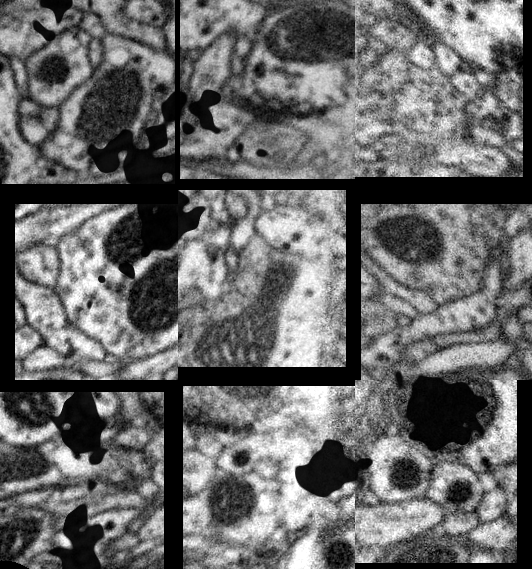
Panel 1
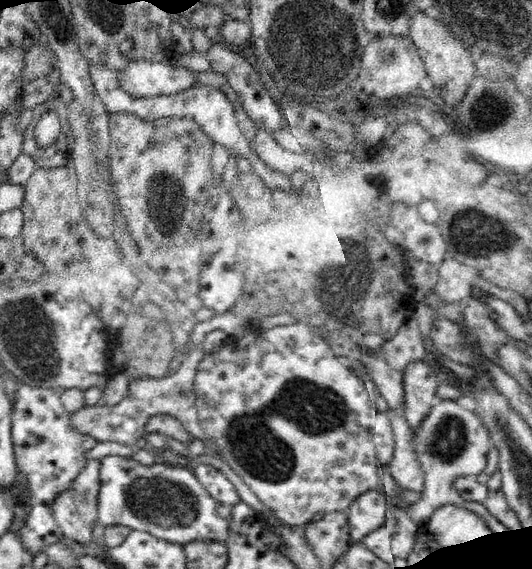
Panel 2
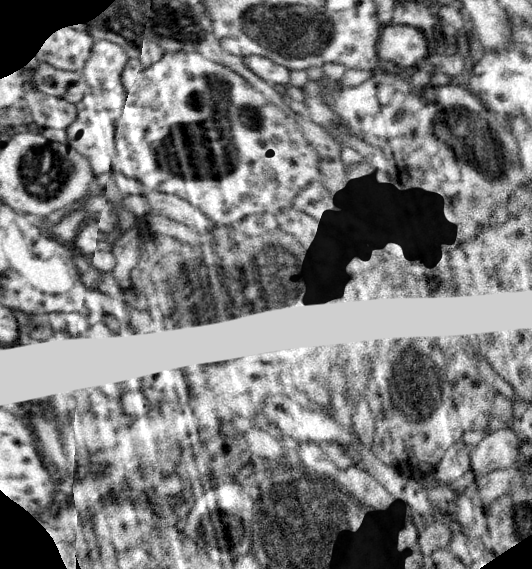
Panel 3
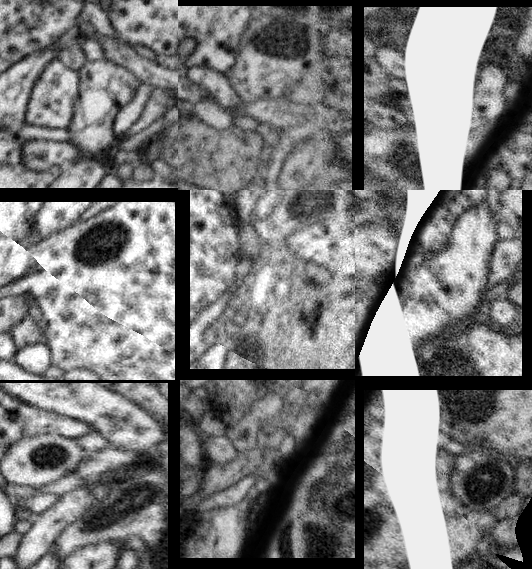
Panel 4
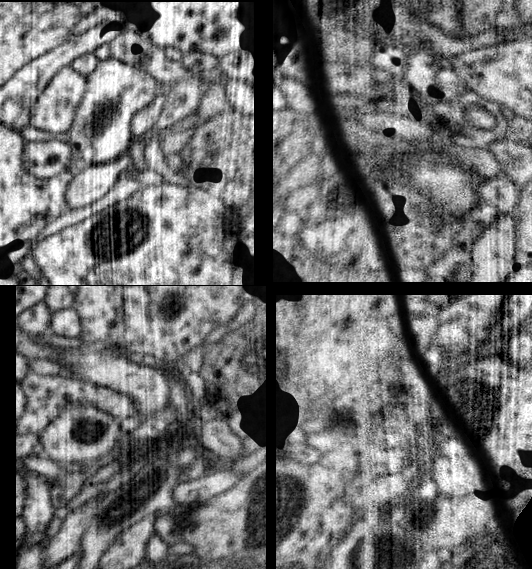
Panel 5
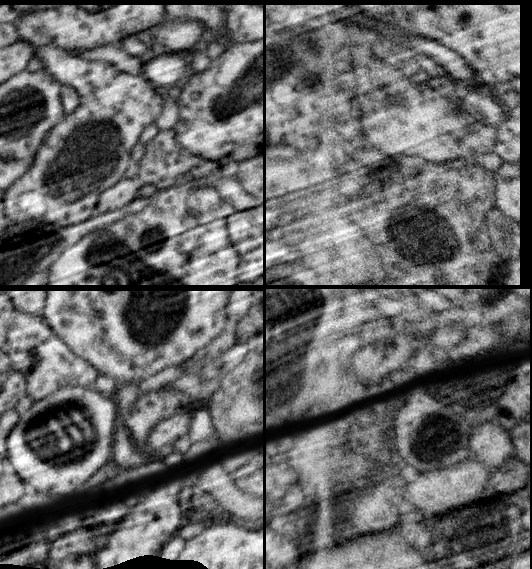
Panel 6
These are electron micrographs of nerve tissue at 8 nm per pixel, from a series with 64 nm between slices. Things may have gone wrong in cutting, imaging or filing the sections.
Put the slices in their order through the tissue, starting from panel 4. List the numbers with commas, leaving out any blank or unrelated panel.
4, 5, 2, 1, 3, 6

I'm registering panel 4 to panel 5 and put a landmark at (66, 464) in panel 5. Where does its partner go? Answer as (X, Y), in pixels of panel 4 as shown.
(25, 483)

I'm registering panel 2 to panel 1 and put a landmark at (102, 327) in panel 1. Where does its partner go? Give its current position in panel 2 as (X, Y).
(361, 454)

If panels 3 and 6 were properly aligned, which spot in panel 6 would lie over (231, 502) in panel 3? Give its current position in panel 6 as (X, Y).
(414, 418)

